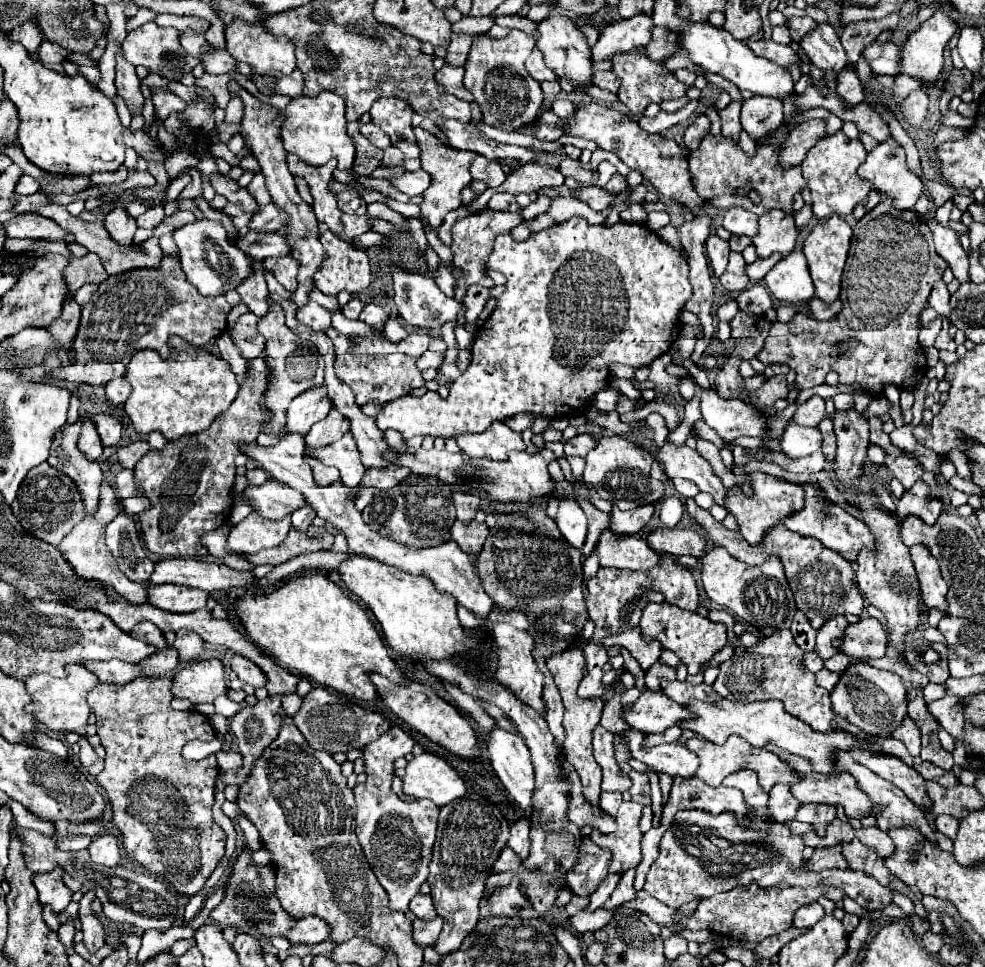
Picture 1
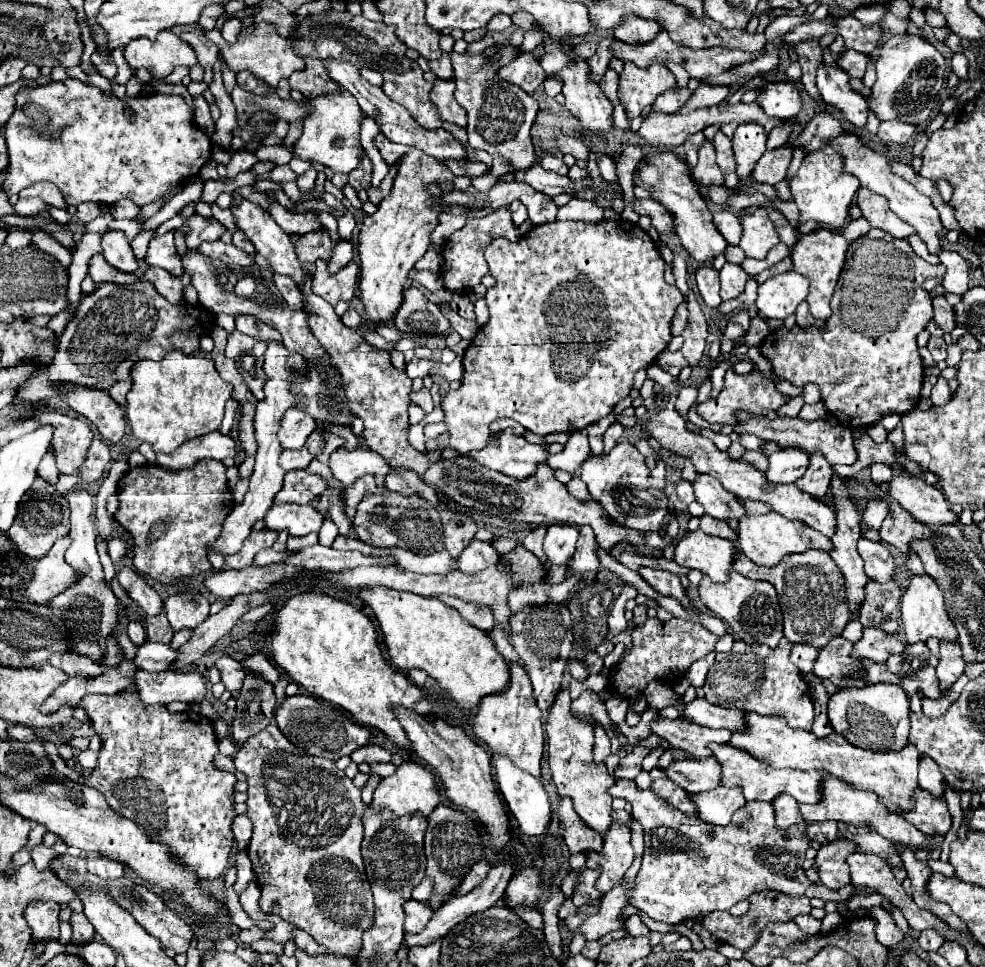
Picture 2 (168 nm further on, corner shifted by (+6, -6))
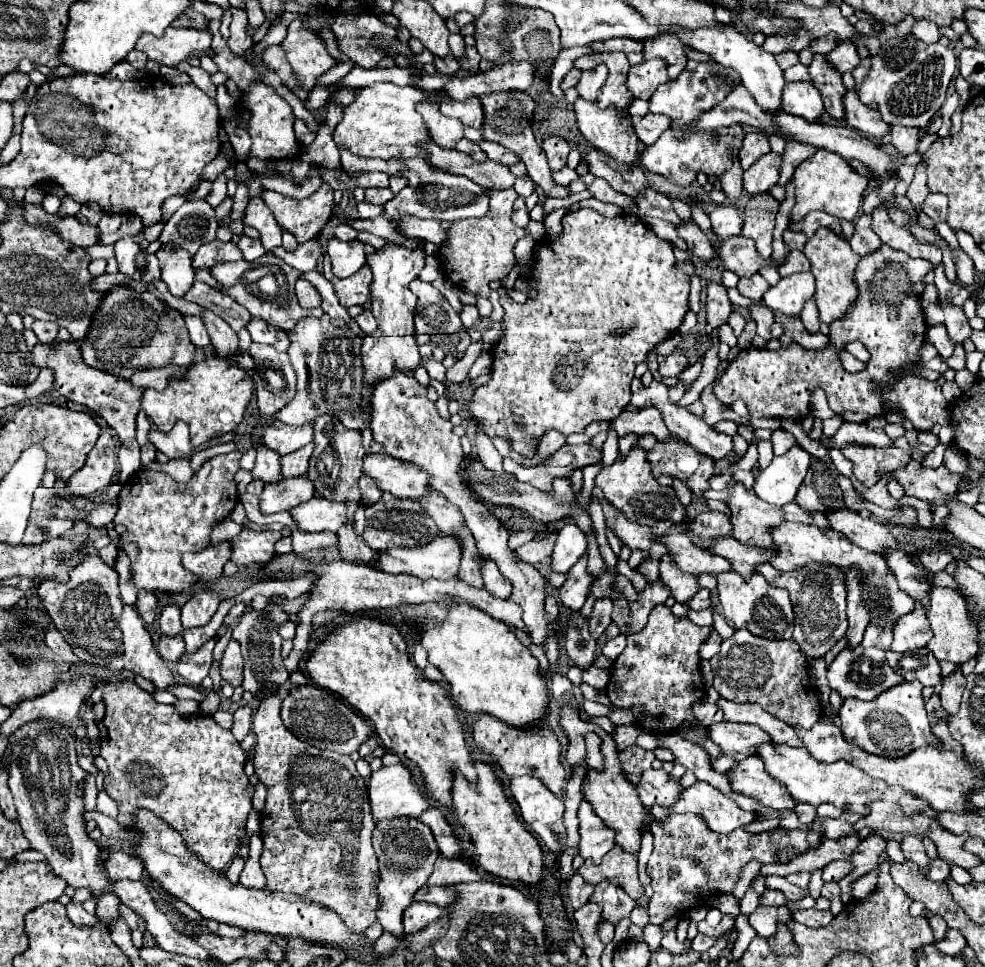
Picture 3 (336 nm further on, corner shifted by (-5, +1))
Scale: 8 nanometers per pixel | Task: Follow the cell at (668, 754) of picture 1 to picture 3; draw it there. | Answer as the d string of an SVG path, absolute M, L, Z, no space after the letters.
M747 757L747 761L739 761L739 765L733 767L729 773L731 773L729 781L733 785L733 791L753 797L771 809L795 807L795 799L791 797L791 793L787 793L787 789L779 781L775 781L767 773L763 759Z

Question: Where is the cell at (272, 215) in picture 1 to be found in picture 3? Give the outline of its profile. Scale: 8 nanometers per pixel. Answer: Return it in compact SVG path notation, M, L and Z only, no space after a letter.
M241 237L241 241L237 243L237 247L241 249L241 253L243 253L243 259L245 259L245 261L255 261L255 259L259 259L259 257L265 253L265 249L263 249L263 245L261 245L261 241L259 241L259 239Z

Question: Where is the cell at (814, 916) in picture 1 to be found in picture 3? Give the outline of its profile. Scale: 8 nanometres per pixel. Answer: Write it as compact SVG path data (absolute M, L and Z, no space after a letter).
M801 909L797 913L793 913L793 919L797 923L803 923L807 927L827 927L833 919L833 913L831 911L819 911L819 909Z

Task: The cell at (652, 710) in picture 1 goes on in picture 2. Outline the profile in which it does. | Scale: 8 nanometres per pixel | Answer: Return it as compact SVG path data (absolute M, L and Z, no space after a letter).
M658 714L656 720L650 722L652 734L658 734L662 740L666 740L670 746L680 748L690 752L696 758L706 758L712 756L708 744L728 744L730 730L714 730L714 728L704 728L698 724L692 724L688 720L676 718L664 718Z

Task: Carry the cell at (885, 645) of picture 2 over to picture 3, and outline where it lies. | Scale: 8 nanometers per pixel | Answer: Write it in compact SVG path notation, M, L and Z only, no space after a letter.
M917 605L913 613L903 615L899 619L899 623L895 625L895 637L893 637L891 651L907 653L907 651L921 649L931 641L931 637L933 637L933 633L931 633L929 621L925 617L925 609L921 605Z

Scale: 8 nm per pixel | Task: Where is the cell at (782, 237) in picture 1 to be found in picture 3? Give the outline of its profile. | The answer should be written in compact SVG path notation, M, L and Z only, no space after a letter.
M761 193L749 199L745 205L741 219L743 229L741 235L755 241L761 257L771 257L771 241L773 241L773 227L779 203L771 197L771 193Z

